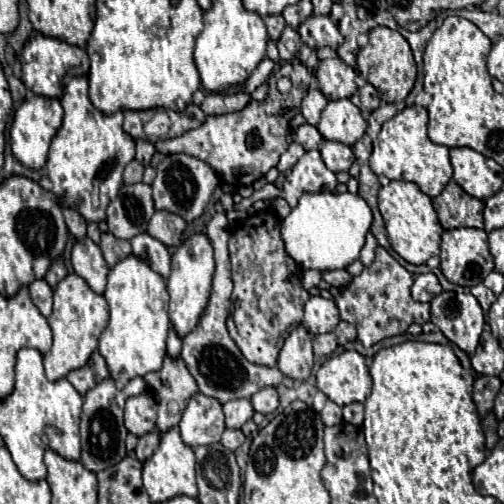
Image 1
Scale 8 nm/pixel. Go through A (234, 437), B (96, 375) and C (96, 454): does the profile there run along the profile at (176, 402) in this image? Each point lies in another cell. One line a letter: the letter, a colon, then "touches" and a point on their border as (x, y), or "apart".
A: apart
B: apart
C: touches (145, 383)

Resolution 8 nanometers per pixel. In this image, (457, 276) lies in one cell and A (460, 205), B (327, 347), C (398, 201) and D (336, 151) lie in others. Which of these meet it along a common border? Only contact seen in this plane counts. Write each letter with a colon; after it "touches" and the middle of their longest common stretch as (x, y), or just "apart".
A: touches (464, 227)
B: apart
C: touches (440, 243)
D: apart

